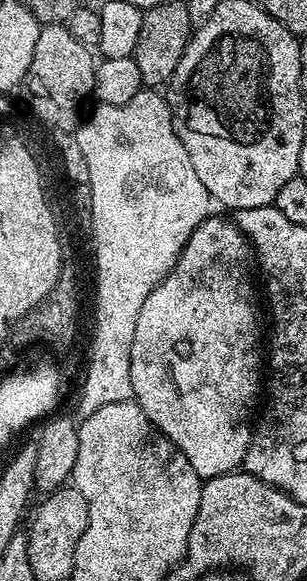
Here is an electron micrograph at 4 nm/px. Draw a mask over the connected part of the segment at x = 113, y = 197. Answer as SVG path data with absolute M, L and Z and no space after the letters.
M144 88L129 104L96 105L91 119L73 134L83 146L95 182L100 267L99 294L93 300L95 335L87 358L87 379L79 394L83 418L93 416L105 404L132 401L129 364L141 304L173 269L192 232L212 213L211 194L201 184L185 144L173 128L168 99L159 93L158 89Z

